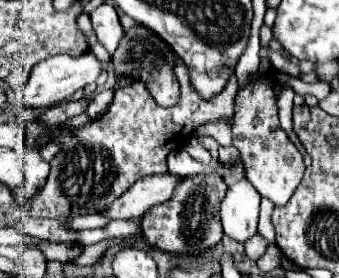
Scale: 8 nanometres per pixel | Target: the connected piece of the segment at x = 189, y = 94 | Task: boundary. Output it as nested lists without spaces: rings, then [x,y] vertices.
[[[178,61],[178,65],[174,67],[176,79],[180,83],[180,101],[174,107],[160,107],[154,97],[150,97],[150,91],[146,89],[146,85],[134,81],[122,89],[116,89],[114,101],[110,105],[110,109],[100,117],[100,119],[92,119],[86,123],[86,127],[82,129],[72,129],[70,133],[62,127],[56,129],[54,139],[62,141],[62,151],[54,157],[54,161],[50,163],[50,175],[46,179],[46,185],[42,191],[38,191],[26,205],[26,213],[30,217],[46,217],[46,219],[56,219],[62,225],[66,225],[66,217],[70,215],[84,215],[84,213],[100,213],[102,209],[108,209],[112,205],[114,199],[118,199],[122,193],[126,193],[138,179],[142,179],[144,175],[152,175],[152,173],[166,173],[166,157],[170,151],[180,149],[184,141],[188,141],[194,133],[194,129],[198,129],[200,125],[218,121],[218,119],[226,119],[228,125],[232,125],[234,121],[234,97],[238,91],[236,85],[236,75],[232,75],[228,87],[224,89],[224,93],[212,101],[204,101],[192,87],[190,87],[190,79],[188,79],[188,69],[184,63]]]

